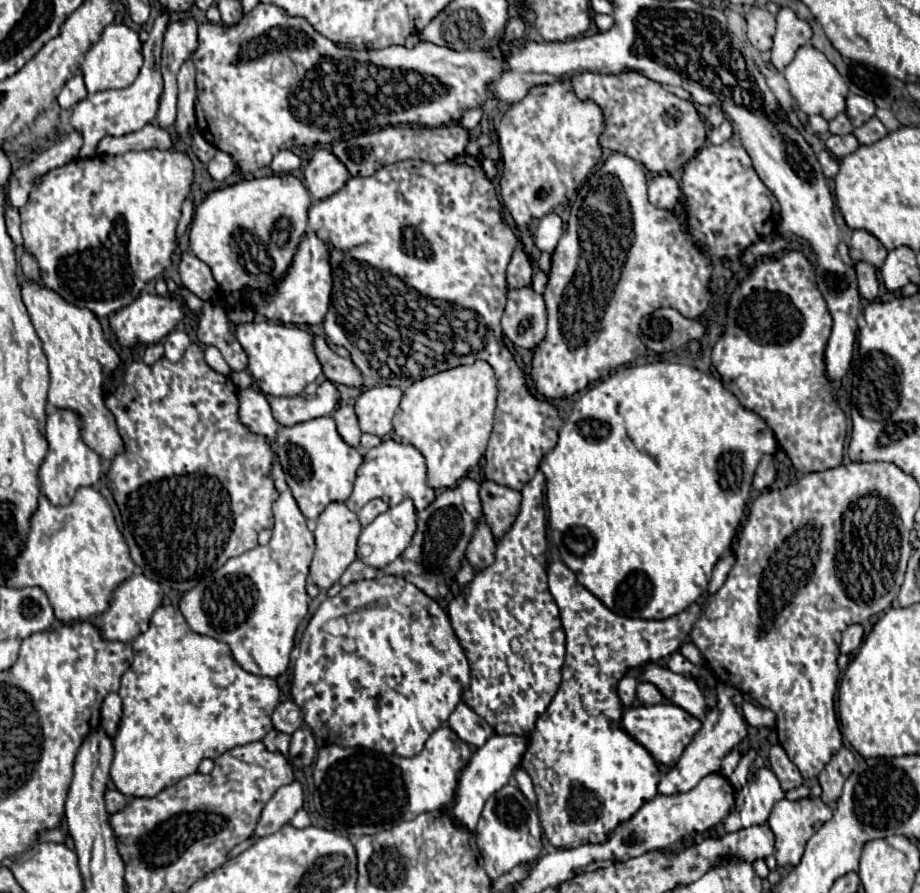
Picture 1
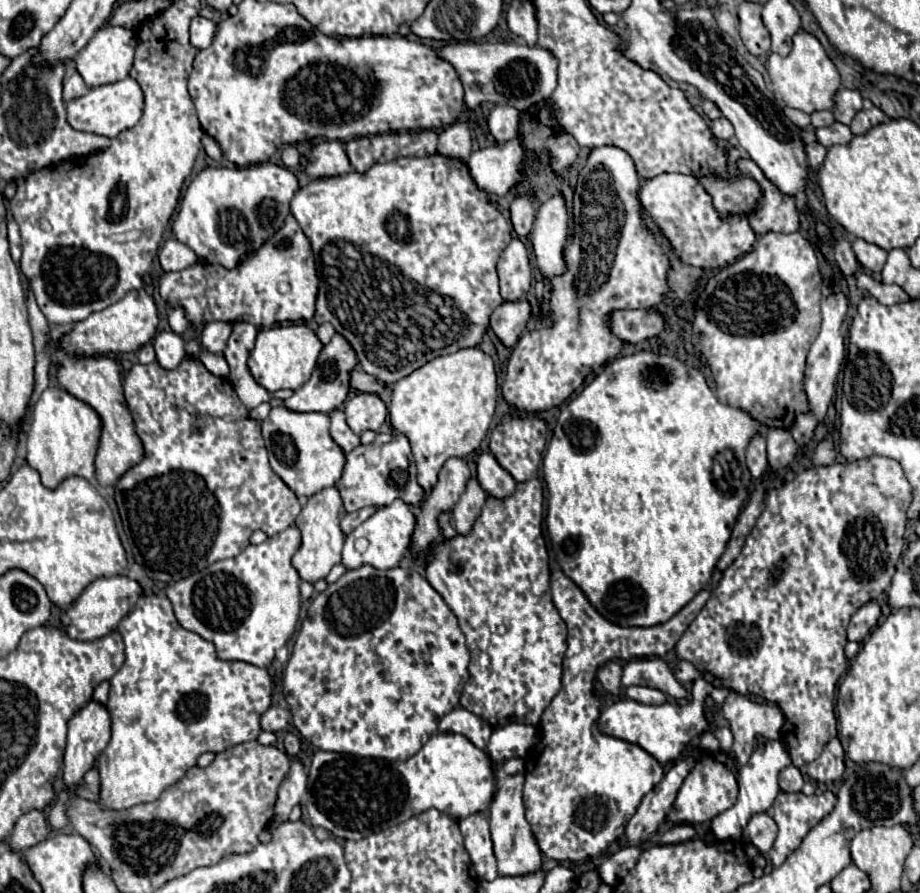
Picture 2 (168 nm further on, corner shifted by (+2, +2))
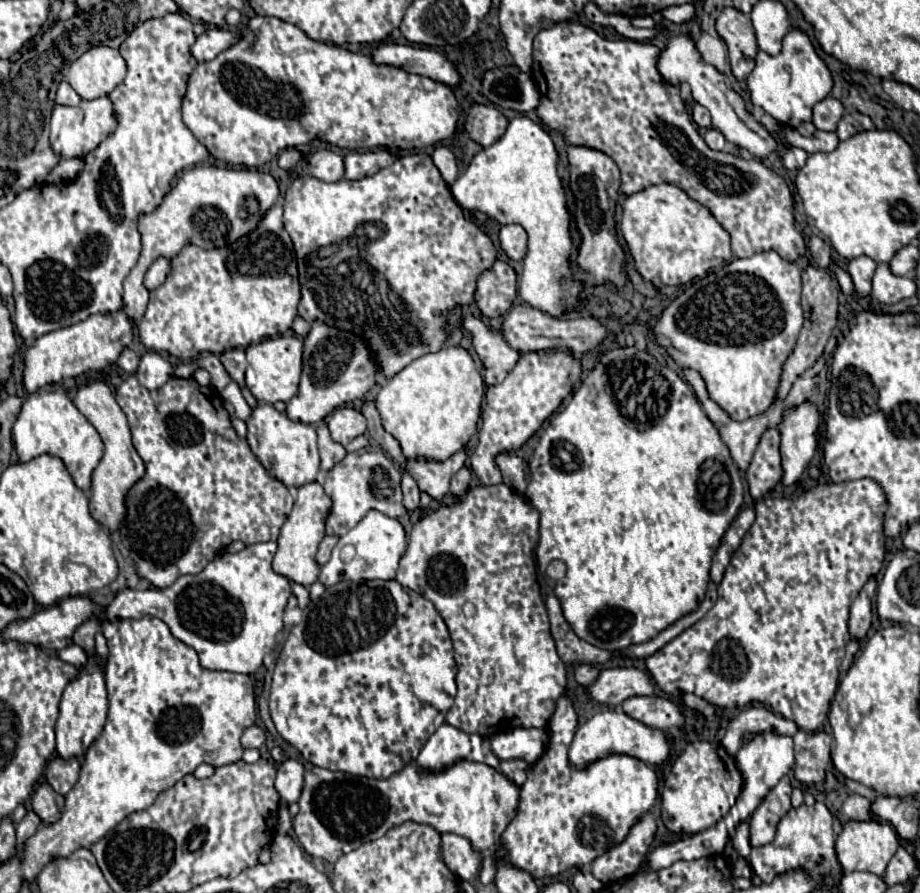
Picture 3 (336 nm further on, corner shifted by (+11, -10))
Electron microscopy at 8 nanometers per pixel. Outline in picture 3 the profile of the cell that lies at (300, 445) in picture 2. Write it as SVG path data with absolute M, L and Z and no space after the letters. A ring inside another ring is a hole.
M256 404L252 408L250 418L246 420L248 426L248 444L256 458L264 464L264 468L286 486L300 488L304 482L314 482L320 472L320 458L316 448L316 430L310 424L292 422L286 414L278 412L270 404Z

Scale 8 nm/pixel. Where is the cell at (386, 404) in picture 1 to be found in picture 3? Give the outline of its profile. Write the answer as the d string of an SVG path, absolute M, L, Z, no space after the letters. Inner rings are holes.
M336 408L328 418L326 418L330 436L334 442L346 446L352 438L360 436L366 432L366 418L354 410L354 408Z

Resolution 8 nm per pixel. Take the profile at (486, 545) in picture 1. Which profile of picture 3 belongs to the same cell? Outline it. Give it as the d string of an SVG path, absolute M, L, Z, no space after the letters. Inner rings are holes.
M460 468L460 470L452 476L452 480L450 480L450 492L454 494L454 498L462 496L462 494L468 490L470 480L472 480L472 474L470 474L468 468Z

